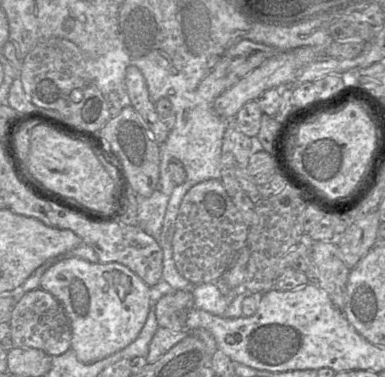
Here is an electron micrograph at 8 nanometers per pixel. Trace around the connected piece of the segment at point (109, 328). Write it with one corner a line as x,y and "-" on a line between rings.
59,257
40,279
41,289
51,293
65,309
71,324
71,349
79,361
100,361
135,341
153,308
151,287
127,266
91,263
78,257

